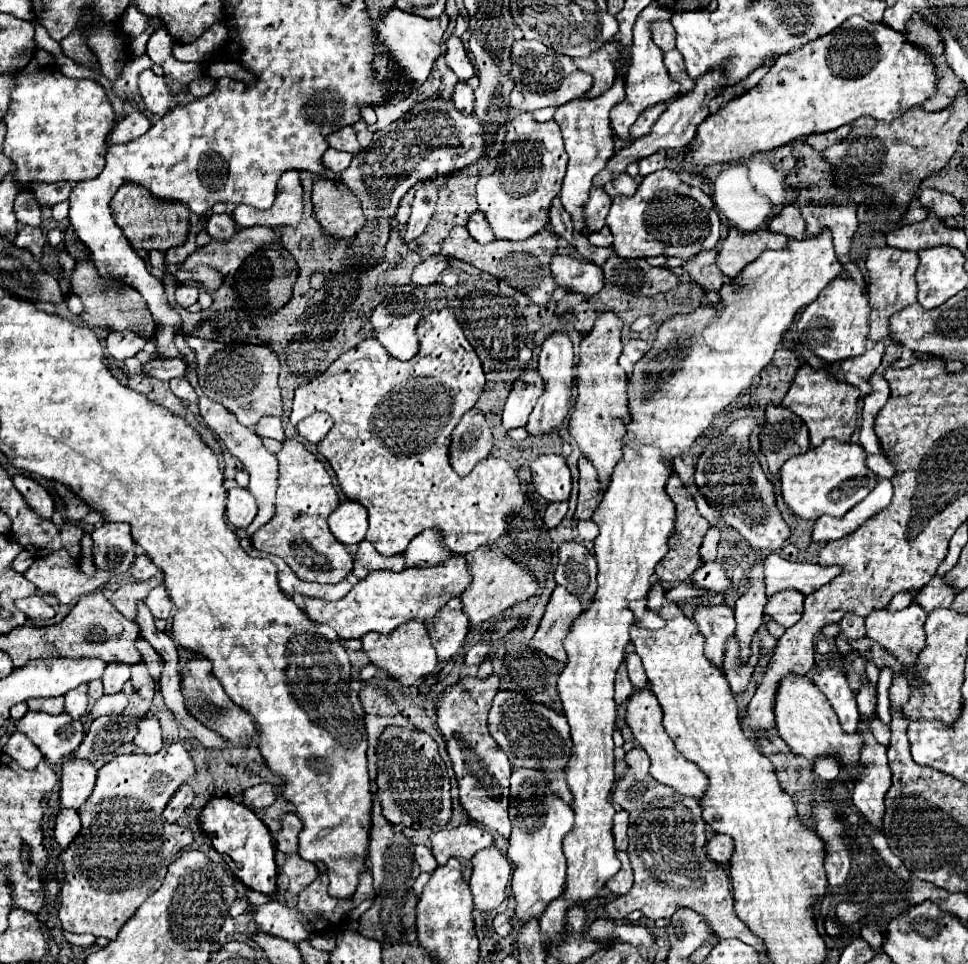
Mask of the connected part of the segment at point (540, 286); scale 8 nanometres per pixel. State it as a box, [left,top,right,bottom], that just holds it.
[442,227,558,305]

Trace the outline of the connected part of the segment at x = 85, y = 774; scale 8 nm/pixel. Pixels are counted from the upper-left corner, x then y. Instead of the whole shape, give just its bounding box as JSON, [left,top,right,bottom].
[60,757,96,809]

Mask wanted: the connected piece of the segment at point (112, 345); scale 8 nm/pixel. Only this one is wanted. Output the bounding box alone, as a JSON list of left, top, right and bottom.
[106,331,148,361]

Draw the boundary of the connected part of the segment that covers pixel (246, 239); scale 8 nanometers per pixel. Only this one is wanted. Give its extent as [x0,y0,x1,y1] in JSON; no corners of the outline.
[178,227,278,277]

